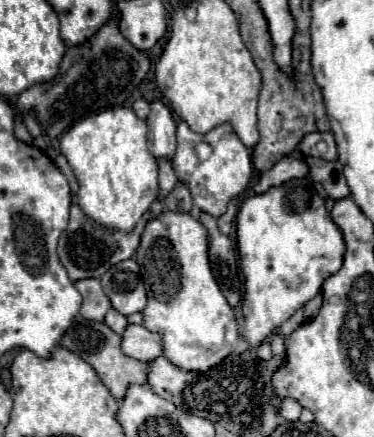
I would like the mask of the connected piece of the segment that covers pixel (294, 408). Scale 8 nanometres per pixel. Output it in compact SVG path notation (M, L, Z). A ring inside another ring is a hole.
M284 399L280 403L280 417L286 421L298 421L302 407L294 399Z

